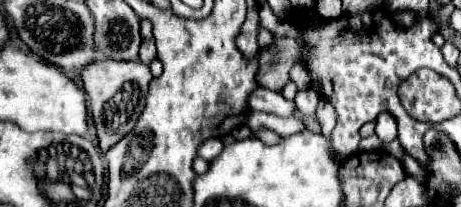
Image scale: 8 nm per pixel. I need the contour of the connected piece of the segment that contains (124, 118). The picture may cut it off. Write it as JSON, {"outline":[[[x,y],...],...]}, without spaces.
{"outline":[[[99,57],[93,65],[81,69],[83,91],[91,103],[93,123],[97,127],[97,139],[101,153],[107,153],[109,147],[119,143],[137,123],[147,97],[147,85],[151,81],[151,71],[139,59],[135,61],[113,61],[107,57]]]}

